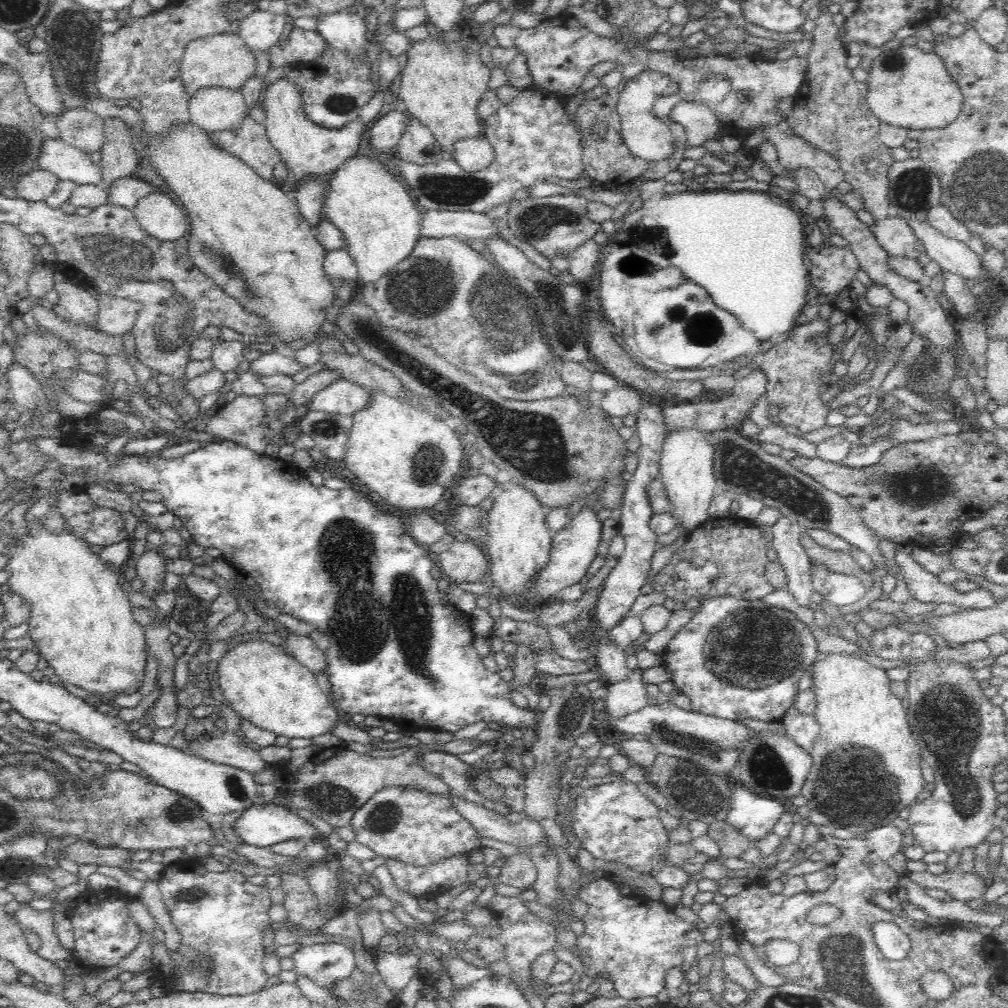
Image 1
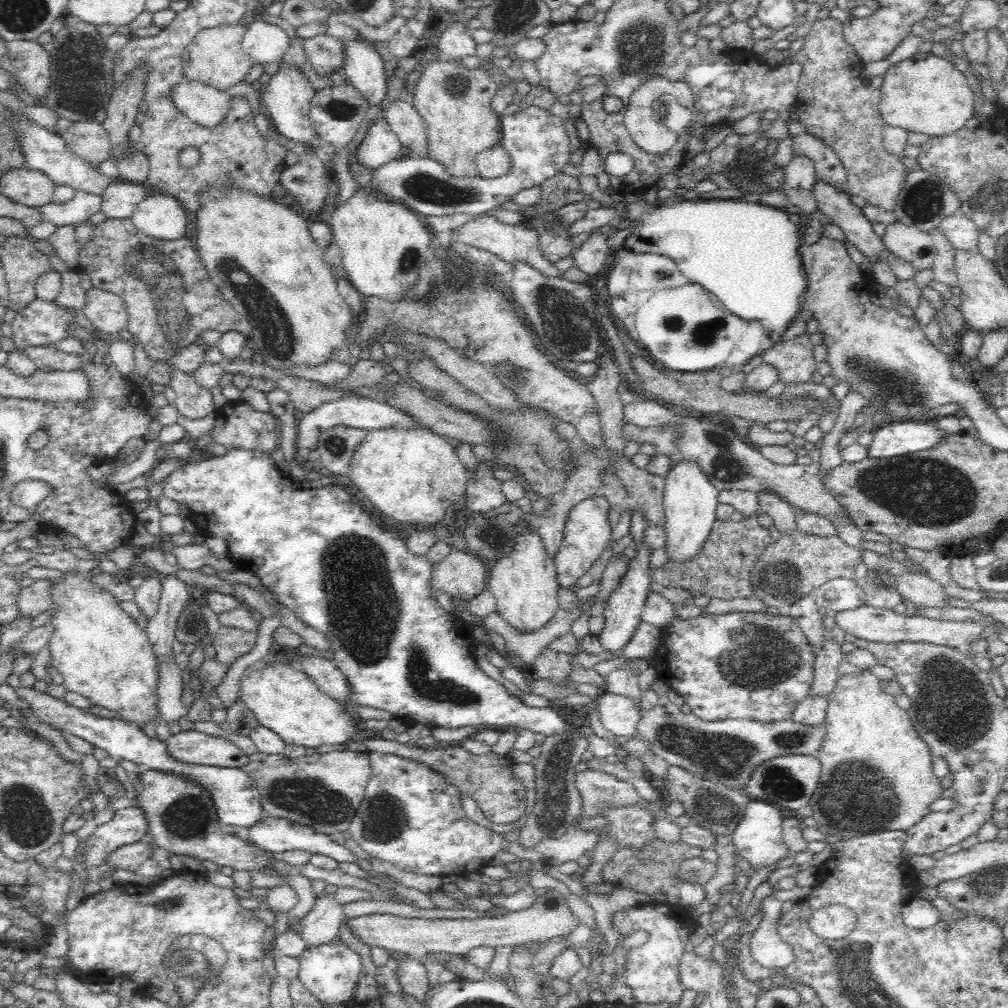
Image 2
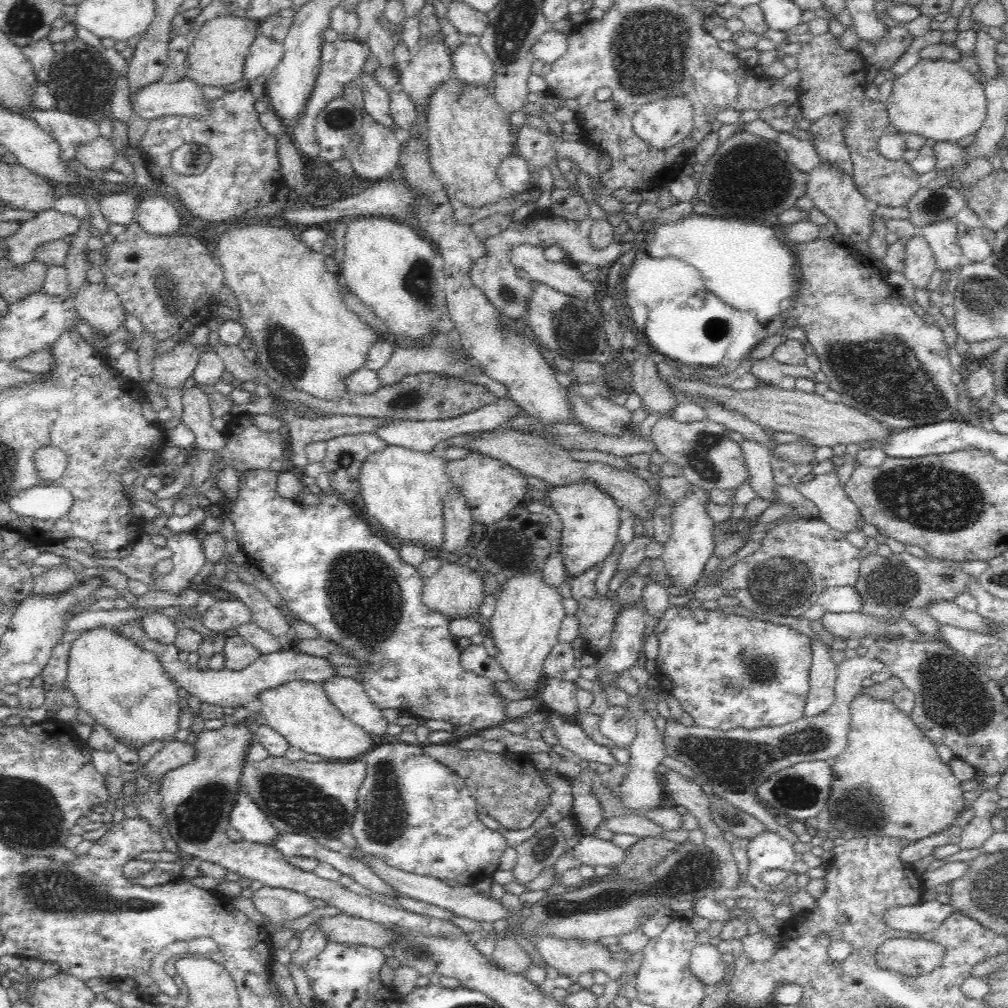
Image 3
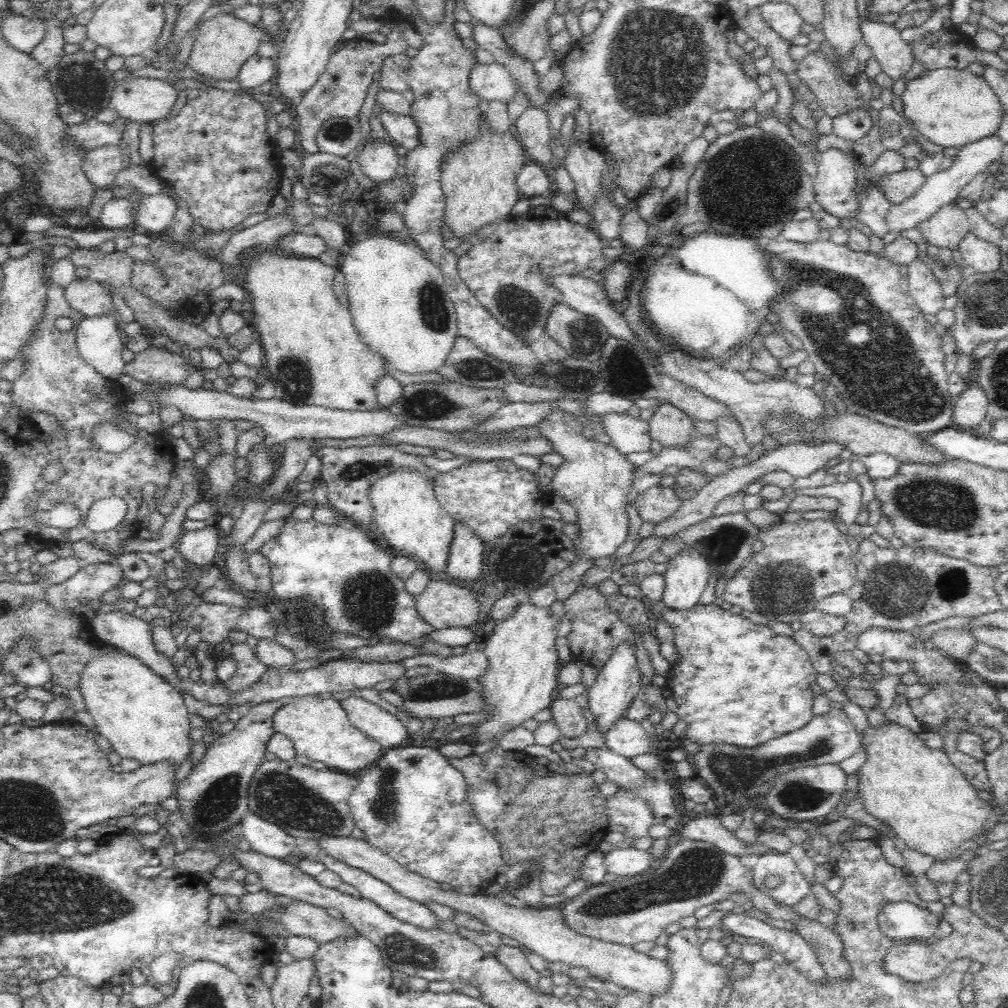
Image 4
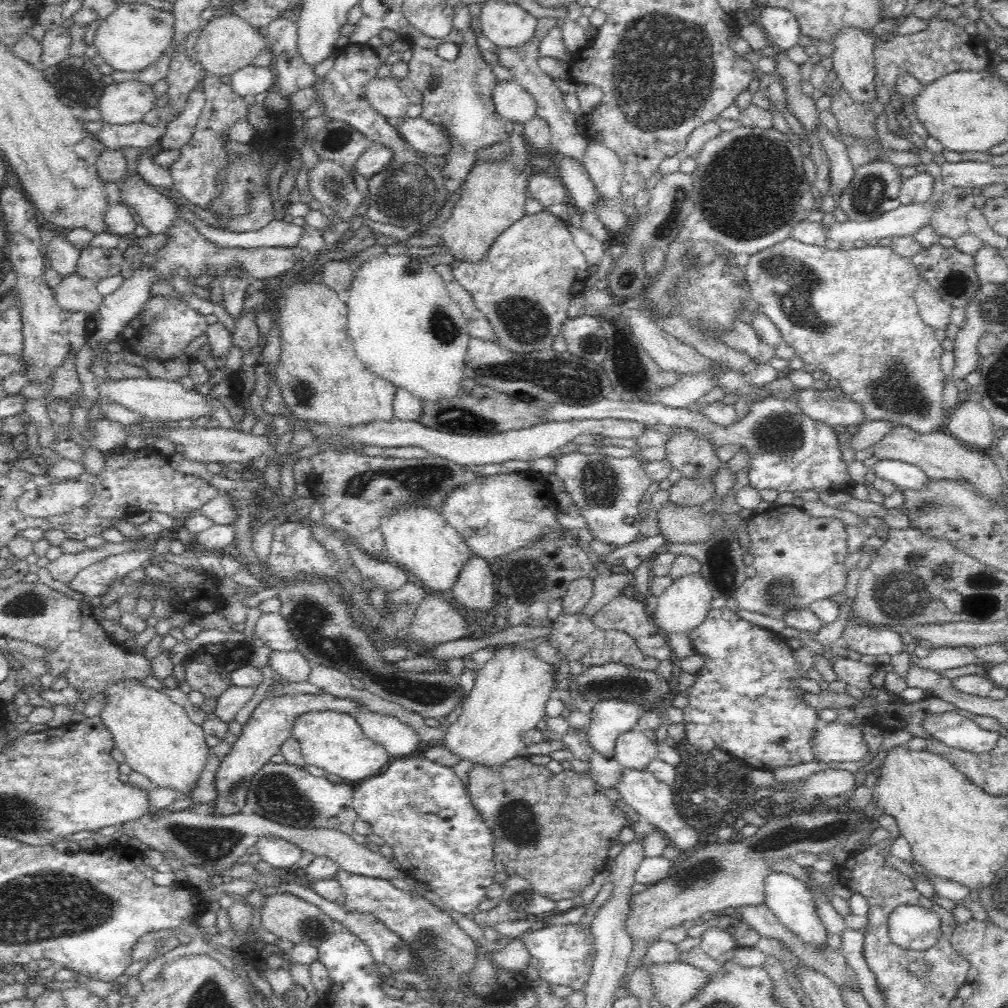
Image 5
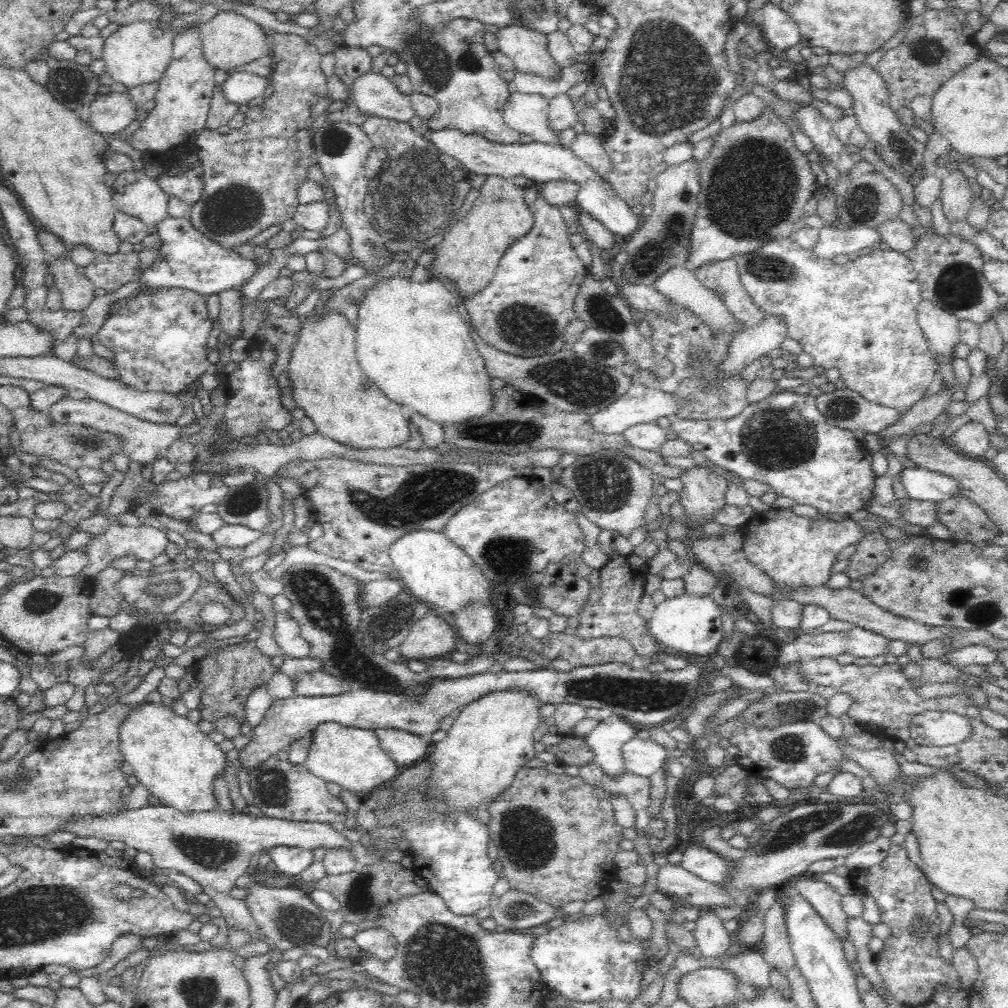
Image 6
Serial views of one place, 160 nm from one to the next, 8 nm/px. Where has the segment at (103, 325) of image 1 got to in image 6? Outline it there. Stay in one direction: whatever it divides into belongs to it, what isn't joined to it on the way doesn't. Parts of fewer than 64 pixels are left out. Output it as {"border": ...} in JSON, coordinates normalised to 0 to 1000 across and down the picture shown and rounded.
{"border":[[[69,253],[60,257],[47,257],[47,265],[62,293],[62,306],[65,309],[82,310],[94,296],[94,287],[83,267],[74,263]]]}

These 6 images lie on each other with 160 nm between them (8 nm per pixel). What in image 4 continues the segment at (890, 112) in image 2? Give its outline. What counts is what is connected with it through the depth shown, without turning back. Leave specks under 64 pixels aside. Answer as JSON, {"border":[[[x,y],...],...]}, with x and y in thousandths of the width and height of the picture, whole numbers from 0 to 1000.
{"border":[[[930,67],[916,70],[914,74],[899,80],[899,89],[895,91],[895,115],[907,125],[907,127],[931,145],[937,145],[941,150],[949,150],[953,145],[988,132],[992,125],[995,108],[990,96],[984,90],[984,86],[975,76],[965,73],[960,68],[953,67]]]}

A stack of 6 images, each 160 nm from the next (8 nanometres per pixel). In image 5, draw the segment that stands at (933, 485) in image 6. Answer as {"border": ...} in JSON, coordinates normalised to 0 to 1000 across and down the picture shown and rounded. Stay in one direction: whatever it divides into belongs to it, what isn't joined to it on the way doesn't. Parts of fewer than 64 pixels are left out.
{"border":[[[873,455],[863,466],[871,473],[883,476],[894,485],[914,485],[921,476],[920,472],[906,460],[885,455]]]}

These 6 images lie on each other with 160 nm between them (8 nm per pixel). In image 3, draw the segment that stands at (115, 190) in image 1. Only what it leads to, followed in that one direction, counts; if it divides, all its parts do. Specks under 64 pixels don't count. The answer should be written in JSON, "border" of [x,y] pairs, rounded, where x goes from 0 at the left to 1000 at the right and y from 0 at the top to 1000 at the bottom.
{"border":[[[109,191],[100,195],[99,208],[109,222],[127,223],[133,219],[138,199],[133,192]]]}

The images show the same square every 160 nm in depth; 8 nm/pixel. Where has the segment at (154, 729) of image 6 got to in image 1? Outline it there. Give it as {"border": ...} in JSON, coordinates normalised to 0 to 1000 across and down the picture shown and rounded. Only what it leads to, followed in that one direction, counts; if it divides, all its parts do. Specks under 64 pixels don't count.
{"border":[[[36,513],[32,516],[26,516],[27,524],[26,528],[22,532],[14,532],[10,530],[10,538],[6,537],[6,542],[1,549],[5,552],[4,567],[8,569],[8,581],[10,588],[13,590],[18,590],[25,598],[29,599],[30,607],[28,612],[28,628],[34,635],[34,639],[38,641],[40,645],[41,652],[44,653],[49,661],[54,663],[55,669],[60,673],[60,681],[64,681],[65,679],[71,679],[73,681],[79,682],[89,688],[93,688],[132,688],[137,687],[137,684],[142,679],[142,673],[144,670],[144,662],[146,658],[146,650],[144,640],[144,626],[131,612],[131,599],[127,595],[126,588],[120,584],[121,570],[119,566],[115,565],[113,563],[107,559],[101,557],[99,551],[93,550],[89,547],[89,541],[82,532],[75,530],[66,521],[63,522],[62,526],[54,527],[48,525],[48,521],[44,519],[44,513]]]}

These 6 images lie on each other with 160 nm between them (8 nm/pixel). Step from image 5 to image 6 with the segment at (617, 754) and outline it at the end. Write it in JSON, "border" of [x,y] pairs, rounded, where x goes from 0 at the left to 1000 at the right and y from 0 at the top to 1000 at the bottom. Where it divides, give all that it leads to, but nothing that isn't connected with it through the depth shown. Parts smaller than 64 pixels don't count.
{"border":[[[626,732],[617,741],[619,763],[630,770],[644,772],[661,756],[662,745],[646,732]]]}

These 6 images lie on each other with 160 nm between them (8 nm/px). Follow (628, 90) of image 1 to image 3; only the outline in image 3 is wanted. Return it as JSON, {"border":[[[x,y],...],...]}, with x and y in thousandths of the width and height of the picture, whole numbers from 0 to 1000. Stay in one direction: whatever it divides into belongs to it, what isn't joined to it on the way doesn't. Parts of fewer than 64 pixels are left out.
{"border":[[[681,93],[641,101],[627,116],[627,129],[645,147],[661,149],[683,138],[688,106]]]}

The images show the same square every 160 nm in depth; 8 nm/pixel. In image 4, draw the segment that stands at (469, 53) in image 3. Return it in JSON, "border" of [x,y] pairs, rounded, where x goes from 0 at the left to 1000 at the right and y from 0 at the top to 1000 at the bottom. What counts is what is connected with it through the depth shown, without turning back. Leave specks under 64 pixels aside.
{"border":[[[470,61],[464,72],[464,83],[480,104],[487,100],[506,103],[513,88],[506,70],[494,61],[486,63]]]}

